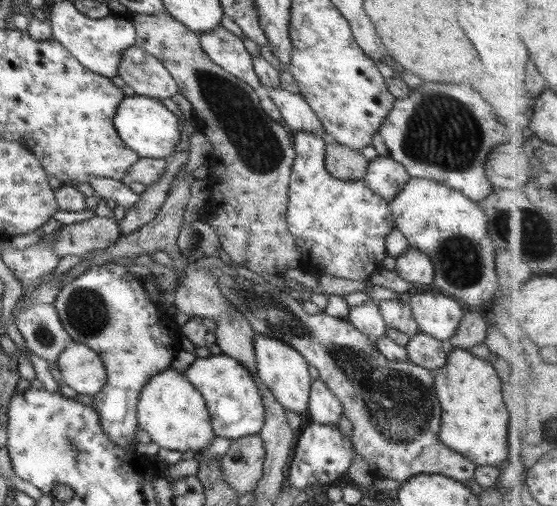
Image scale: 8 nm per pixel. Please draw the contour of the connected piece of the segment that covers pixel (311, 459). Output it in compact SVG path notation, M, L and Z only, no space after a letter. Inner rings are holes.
M312 421L298 437L295 445L294 458L288 470L288 482L293 487L305 489L309 486L323 486L326 488L340 478L350 468L354 450L351 450L351 438L344 435L337 425L320 424Z

